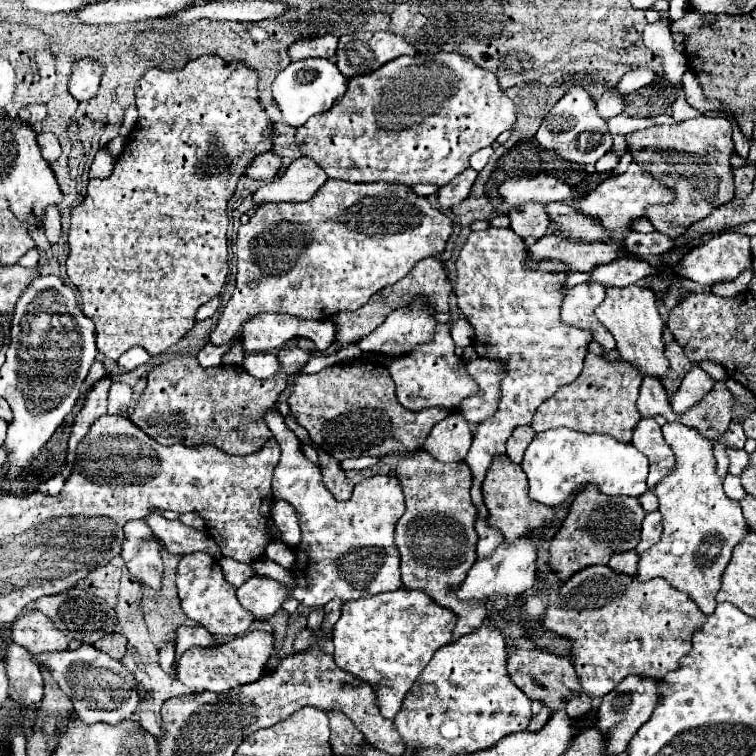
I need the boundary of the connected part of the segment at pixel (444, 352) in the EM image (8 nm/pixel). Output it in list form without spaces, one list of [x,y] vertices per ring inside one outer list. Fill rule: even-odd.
[[[439,325],[435,331],[435,339],[431,343],[417,347],[417,351],[411,351],[403,357],[387,359],[385,365],[391,371],[391,377],[395,381],[399,403],[409,411],[443,407],[449,413],[457,413],[461,407],[461,401],[475,395],[475,391],[479,391],[471,375],[467,375],[465,361],[455,355],[455,345],[449,333],[449,325]]]

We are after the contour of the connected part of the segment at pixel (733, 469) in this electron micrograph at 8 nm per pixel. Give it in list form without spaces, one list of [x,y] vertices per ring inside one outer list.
[[[743,449],[741,451],[729,451],[729,459],[731,459],[731,465],[729,465],[731,475],[741,475],[741,471],[749,465],[749,455]]]

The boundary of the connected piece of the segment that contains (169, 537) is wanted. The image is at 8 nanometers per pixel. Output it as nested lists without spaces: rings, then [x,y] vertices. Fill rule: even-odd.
[[[152,511],[147,517],[147,523],[155,537],[175,555],[187,555],[187,553],[195,553],[195,551],[203,551],[213,557],[221,555],[217,543],[213,543],[213,539],[207,533],[201,533],[193,527],[187,527],[178,519],[167,520]]]

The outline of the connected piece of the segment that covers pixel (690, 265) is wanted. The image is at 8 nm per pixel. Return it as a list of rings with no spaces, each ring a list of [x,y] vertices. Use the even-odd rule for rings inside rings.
[[[723,233],[723,237],[713,237],[709,241],[703,241],[695,245],[691,251],[687,251],[683,261],[675,265],[674,272],[701,285],[715,285],[715,283],[737,279],[743,271],[751,267],[753,257],[751,257],[749,239],[751,237],[743,233]]]

